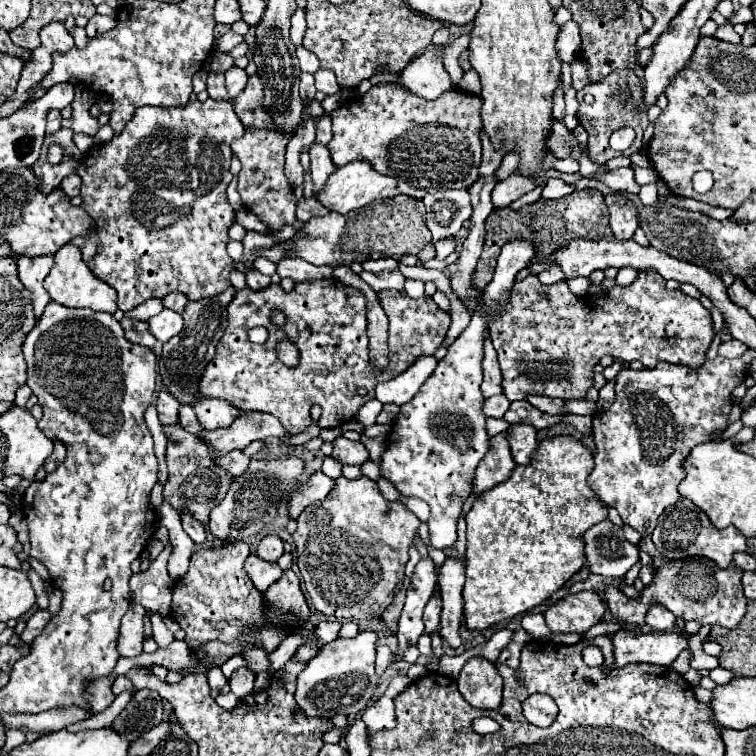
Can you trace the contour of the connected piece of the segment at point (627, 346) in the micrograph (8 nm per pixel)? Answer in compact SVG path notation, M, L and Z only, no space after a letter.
M650 267L650 271L638 271L634 283L626 287L614 285L610 291L598 295L584 293L582 297L570 293L566 281L542 285L536 275L528 275L514 283L506 311L502 311L502 315L498 315L490 325L490 339L502 369L502 391L510 401L526 399L526 395L584 399L586 391L592 387L594 367L606 355L626 363L640 361L646 369L654 369L660 361L686 365L690 369L700 367L704 363L704 353L714 339L714 327L710 313L698 299L684 295L680 289L668 289L662 275Z

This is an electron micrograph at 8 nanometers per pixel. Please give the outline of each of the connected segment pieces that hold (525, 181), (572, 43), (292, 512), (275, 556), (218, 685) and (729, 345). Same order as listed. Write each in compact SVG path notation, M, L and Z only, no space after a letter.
M512 173L508 179L504 181L498 181L494 191L492 191L492 203L494 203L494 209L504 209L504 207L510 207L512 201L520 199L524 193L532 191L536 185L540 185L542 179L528 179L528 177L522 177L522 175L516 175Z
M568 21L562 27L562 31L558 35L558 43L556 43L560 59L566 63L574 61L578 55L578 47L580 47L580 27L578 27L578 23Z
M322 471L314 473L304 485L300 485L294 493L290 493L288 499L288 515L290 519L298 519L298 515L314 503L324 501L324 497L332 491L334 487L334 479L326 477Z
M276 535L264 537L264 539L260 541L260 545L258 545L256 555L258 555L260 559L264 559L264 561L276 563L276 561L284 555L284 543L282 543L282 539L276 537Z
M218 667L210 669L210 671L206 673L206 677L208 677L208 683L210 683L212 689L222 689L222 687L226 685L226 677L222 675L222 671L220 671Z
M730 339L730 341L726 341L726 343L720 345L718 355L722 355L722 357L742 357L742 353L744 353L746 349L748 349L748 347L746 347L744 343L738 343L738 341Z

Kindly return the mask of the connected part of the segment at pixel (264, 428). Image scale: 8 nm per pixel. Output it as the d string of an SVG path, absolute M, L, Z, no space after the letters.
M244 411L230 427L216 429L216 431L204 431L198 435L204 443L212 445L214 455L226 455L234 449L244 449L252 441L266 437L288 437L288 431L284 431L282 423L270 415L270 413L256 413L256 411Z

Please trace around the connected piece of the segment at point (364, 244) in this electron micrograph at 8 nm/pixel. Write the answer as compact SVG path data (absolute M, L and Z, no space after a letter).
M396 195L392 199L384 199L360 211L350 211L346 215L328 213L324 217L312 217L304 223L304 227L290 239L276 243L272 249L256 251L250 261L258 257L266 257L272 263L278 263L286 257L300 257L312 265L350 265L354 261L362 263L366 259L394 257L400 259L404 255L416 255L424 245L432 241L430 231L424 225L424 205L420 199Z

